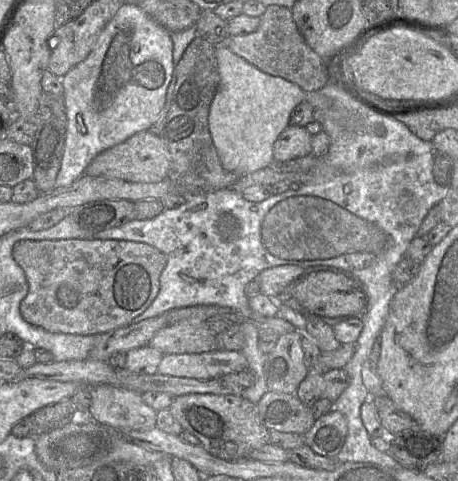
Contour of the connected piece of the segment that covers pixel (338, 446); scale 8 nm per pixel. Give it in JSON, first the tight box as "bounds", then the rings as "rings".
{"bounds":[303,410,348,459],"rings":[[[332,410],[328,414],[317,418],[311,429],[304,434],[303,437],[305,444],[308,445],[315,453],[335,459],[344,445],[347,433],[348,425],[346,417],[341,412]]]}

